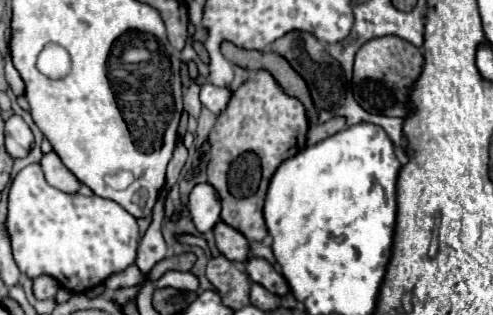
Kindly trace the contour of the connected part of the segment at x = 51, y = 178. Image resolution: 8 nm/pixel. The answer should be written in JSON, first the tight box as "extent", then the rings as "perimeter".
{"extent":[41,152,81,194],"perimeter":[[[49,152],[43,156],[41,160],[41,168],[45,172],[45,178],[47,182],[61,190],[61,192],[67,192],[67,194],[75,194],[81,186],[81,182],[65,168],[65,164],[61,162],[61,158],[55,154],[55,152]]]}

